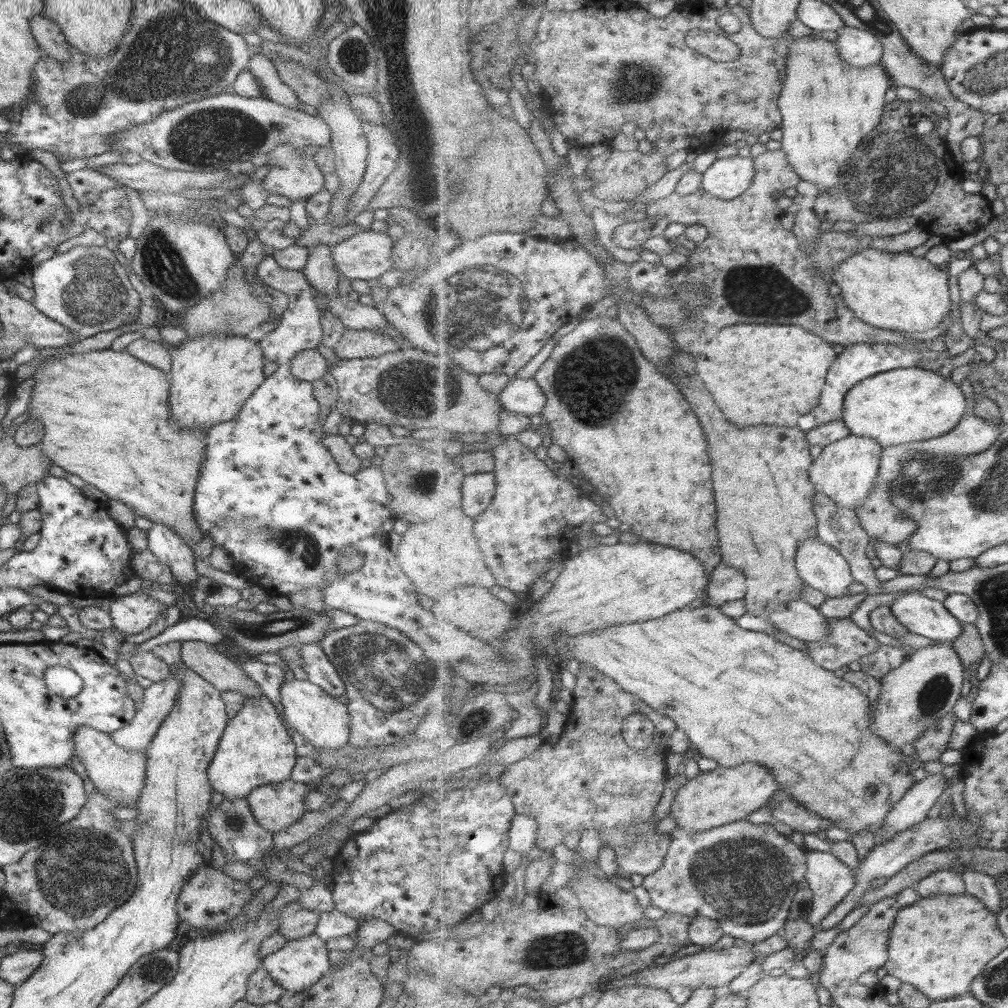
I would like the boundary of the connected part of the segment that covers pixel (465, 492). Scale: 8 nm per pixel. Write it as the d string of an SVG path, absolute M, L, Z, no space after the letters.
M494 472L476 473L467 476L462 484L462 508L472 519L486 512L490 506L498 482Z

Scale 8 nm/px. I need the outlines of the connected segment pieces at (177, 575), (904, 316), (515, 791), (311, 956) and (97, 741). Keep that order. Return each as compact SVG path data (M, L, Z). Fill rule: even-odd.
M153 523L147 530L147 548L157 558L156 563L166 564L181 589L190 589L198 578L190 546L166 524Z
M866 248L839 264L832 272L832 280L840 287L838 297L844 298L846 305L861 320L877 328L923 334L951 316L949 274L925 256Z
M580 664L575 675L573 706L570 708L569 724L557 743L542 744L531 756L510 764L499 779L514 800L516 812L535 817L539 824L537 847L551 850L564 844L569 835L580 835L584 830L593 829L599 834L602 846L608 846L615 852L616 863L622 871L649 877L664 867L670 850L672 835L657 832L657 823L653 818L655 806L659 806L667 780L666 756L671 752L669 738L678 729L676 722L667 715L657 712L642 698L623 690L623 687L604 672L590 664ZM641 713L647 715L656 726L656 735L652 746L645 750L635 750L627 746L623 738L623 720L629 715Z
M314 933L300 939L289 940L276 952L262 958L261 967L285 992L303 995L303 991L330 970L325 941Z
M83 725L77 726L72 732L72 743L79 764L83 764L87 778L91 780L95 789L102 792L109 800L117 801L118 805L136 806L145 774L145 748L134 752L123 750L110 739L110 735Z

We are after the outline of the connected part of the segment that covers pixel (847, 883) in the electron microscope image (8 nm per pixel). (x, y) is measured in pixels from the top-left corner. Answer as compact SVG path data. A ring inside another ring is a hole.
M806 852L808 874L806 880L814 895L809 924L819 924L855 889L855 870L843 864L837 856L827 852Z

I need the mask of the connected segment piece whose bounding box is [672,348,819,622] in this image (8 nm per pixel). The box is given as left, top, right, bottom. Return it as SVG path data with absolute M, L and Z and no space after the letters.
M677 350L675 364L679 374L675 374L675 384L687 392L687 400L691 400L709 442L711 465L714 472L714 491L718 504L718 537L722 548L722 560L728 565L742 570L747 578L749 594L745 596L748 613L768 622L767 608L773 603L788 603L790 600L802 599L802 590L809 584L802 579L796 567L796 556L799 545L805 539L818 538L818 517L814 511L814 494L818 491L811 482L810 471L814 464L811 456L812 445L807 433L797 428L781 428L781 426L753 426L753 428L737 428L731 424L725 414L717 408L715 400L707 392L707 386L697 376L697 364L691 354Z

